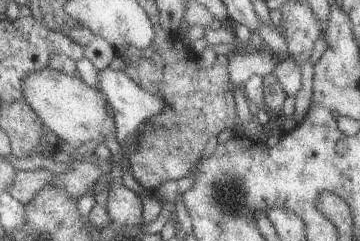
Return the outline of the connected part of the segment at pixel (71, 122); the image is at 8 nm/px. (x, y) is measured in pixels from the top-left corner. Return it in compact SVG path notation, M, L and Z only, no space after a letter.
M45 66L43 70L27 74L23 78L21 93L21 96L23 96L22 100L33 110L36 118L39 118L43 128L55 134L55 137L65 142L72 151L86 142L102 142L103 146L109 150L112 160L123 166L123 175L119 182L141 198L142 223L149 223L157 218L162 210L161 204L157 202L157 198L153 196L151 190L143 188L128 172L130 163L123 157L120 145L117 143L117 138L115 138L113 116L109 115L107 110L105 110L105 104L103 104L105 98L103 98L97 88L87 86L77 75L65 75Z

